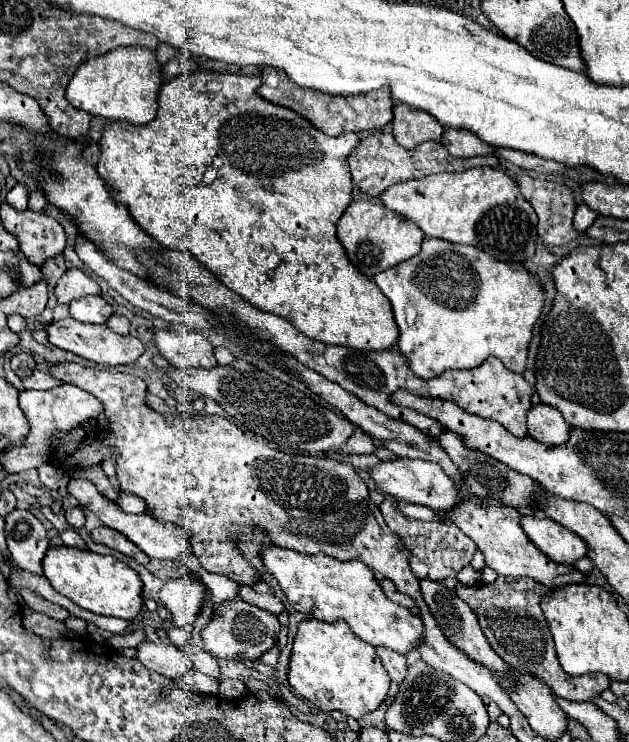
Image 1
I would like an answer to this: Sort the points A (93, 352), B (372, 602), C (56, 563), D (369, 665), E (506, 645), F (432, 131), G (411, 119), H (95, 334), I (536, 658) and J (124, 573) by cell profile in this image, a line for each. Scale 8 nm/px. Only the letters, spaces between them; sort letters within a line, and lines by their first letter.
A H
B
C J
D
E I
F G

